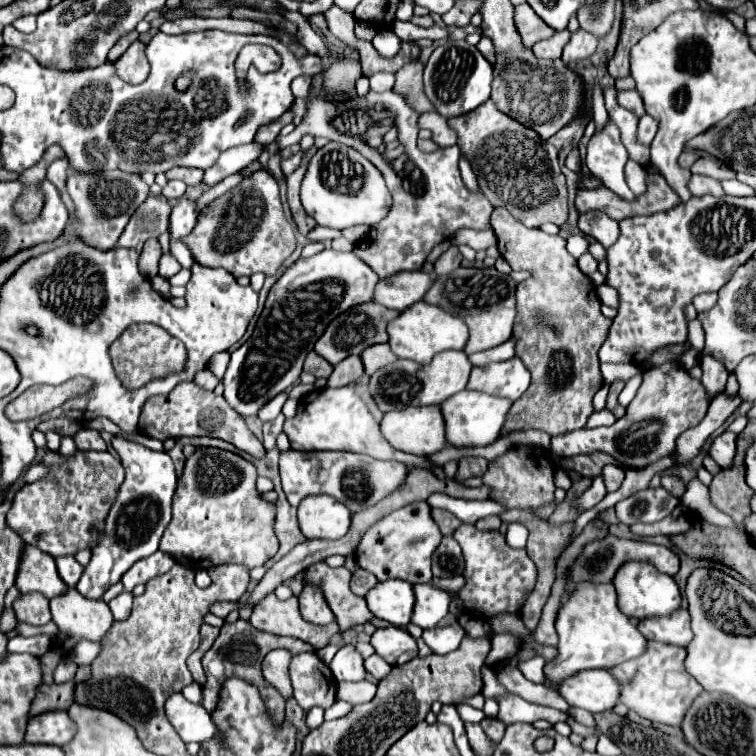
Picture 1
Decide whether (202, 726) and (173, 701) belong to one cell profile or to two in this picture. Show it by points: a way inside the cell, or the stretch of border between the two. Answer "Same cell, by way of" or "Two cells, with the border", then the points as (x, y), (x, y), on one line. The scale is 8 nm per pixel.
Same cell, by way of (187, 716)

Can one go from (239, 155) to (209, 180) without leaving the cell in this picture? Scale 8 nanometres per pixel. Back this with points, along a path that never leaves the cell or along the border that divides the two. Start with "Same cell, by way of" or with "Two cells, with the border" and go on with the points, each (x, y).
Same cell, by way of (224, 171)

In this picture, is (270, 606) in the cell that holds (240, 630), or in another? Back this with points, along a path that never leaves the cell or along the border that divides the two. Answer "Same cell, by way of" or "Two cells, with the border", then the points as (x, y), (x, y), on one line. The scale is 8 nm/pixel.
Two cells, with the border (249, 620), (256, 630), (280, 636), (299, 638), (311, 644), (313, 649), (317, 651)

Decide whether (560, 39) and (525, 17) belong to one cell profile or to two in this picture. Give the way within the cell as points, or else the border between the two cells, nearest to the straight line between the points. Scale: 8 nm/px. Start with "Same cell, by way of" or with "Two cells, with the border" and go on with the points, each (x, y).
Two cells, with the border (532, 49), (532, 46), (536, 44), (536, 42), (539, 42), (540, 40), (545, 40), (546, 38), (553, 36), (555, 32)

